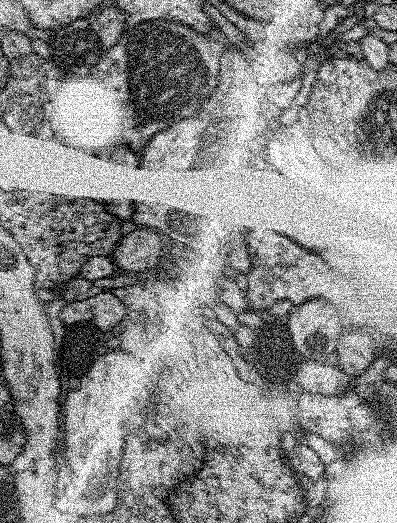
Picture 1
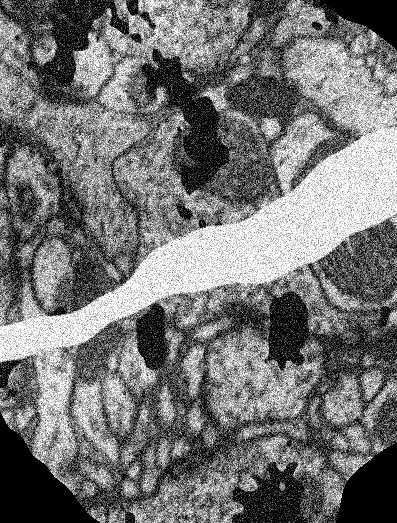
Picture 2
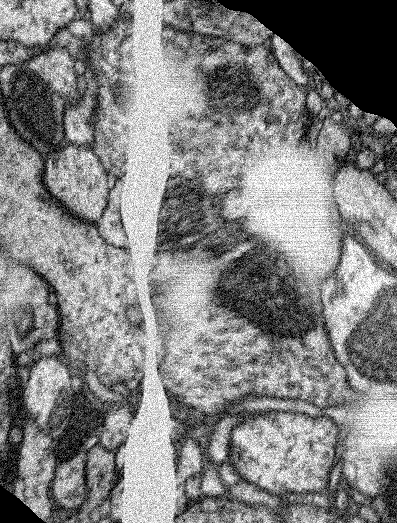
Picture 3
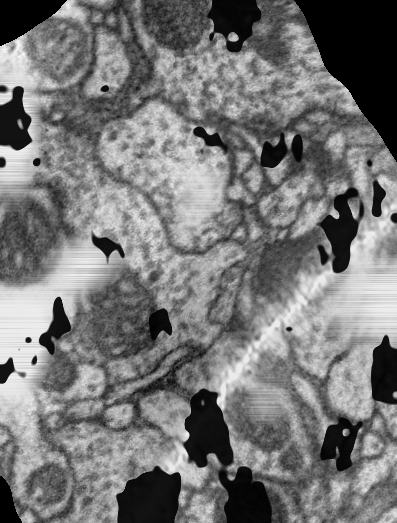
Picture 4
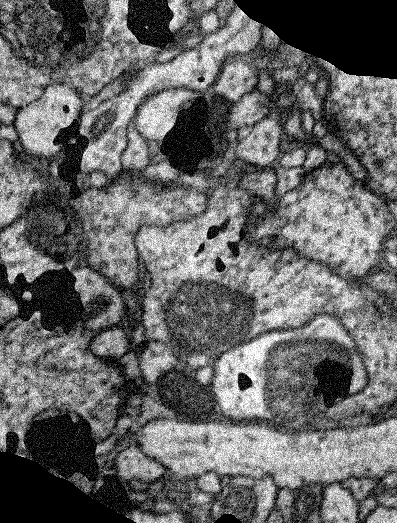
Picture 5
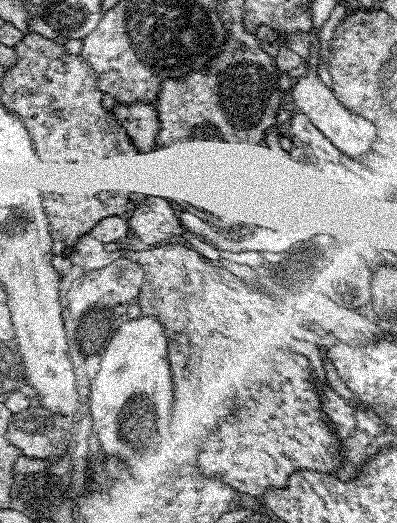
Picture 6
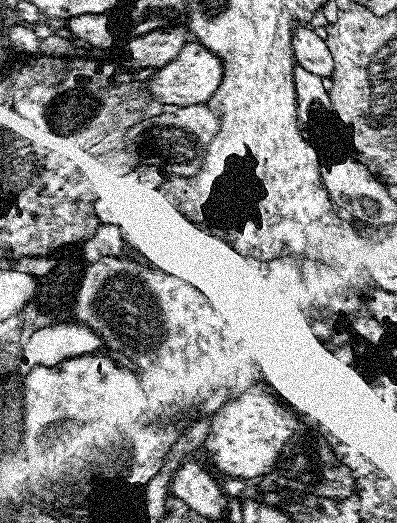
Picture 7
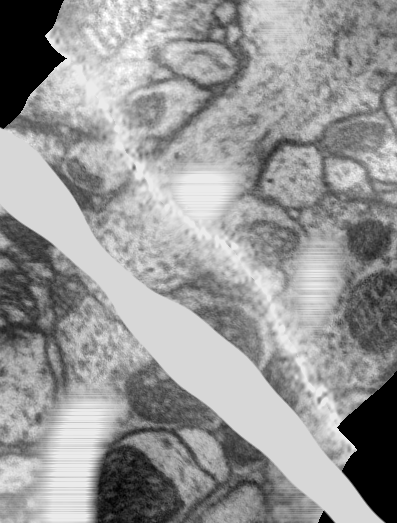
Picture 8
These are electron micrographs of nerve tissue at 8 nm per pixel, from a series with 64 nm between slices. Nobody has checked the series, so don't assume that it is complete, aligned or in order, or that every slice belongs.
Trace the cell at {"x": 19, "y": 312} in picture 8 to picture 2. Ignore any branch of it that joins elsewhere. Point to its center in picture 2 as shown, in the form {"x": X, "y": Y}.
{"x": 193, "y": 364}

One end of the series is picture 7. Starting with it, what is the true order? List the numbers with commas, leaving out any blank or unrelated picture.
7, 8, 3, 2, 5, 4, 1, 6

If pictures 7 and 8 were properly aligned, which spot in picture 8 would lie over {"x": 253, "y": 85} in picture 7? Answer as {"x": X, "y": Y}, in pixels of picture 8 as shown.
{"x": 236, "y": 147}

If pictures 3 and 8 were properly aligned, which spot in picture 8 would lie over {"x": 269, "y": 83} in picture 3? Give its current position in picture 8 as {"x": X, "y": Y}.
{"x": 376, "y": 343}

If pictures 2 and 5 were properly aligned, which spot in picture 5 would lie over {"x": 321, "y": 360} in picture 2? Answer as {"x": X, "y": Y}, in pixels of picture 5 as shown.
{"x": 363, "y": 264}

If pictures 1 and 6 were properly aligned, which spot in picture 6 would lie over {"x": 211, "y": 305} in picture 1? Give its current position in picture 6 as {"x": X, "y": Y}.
{"x": 244, "y": 255}

